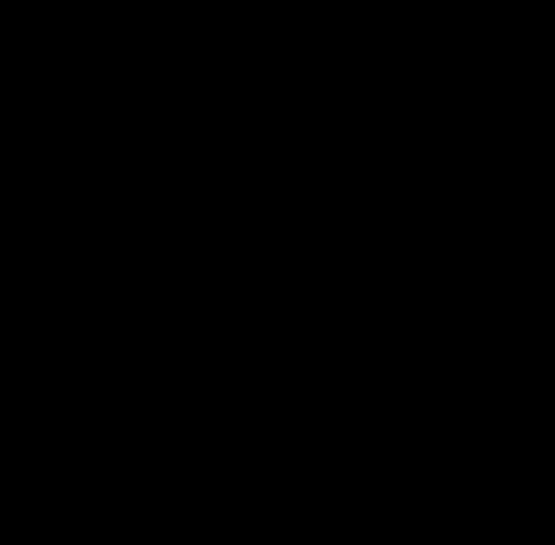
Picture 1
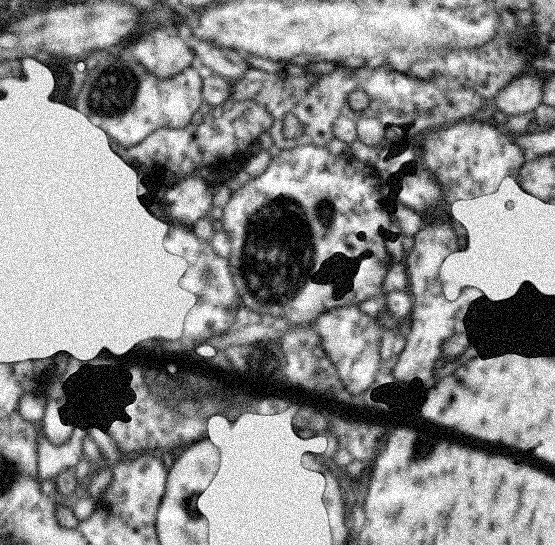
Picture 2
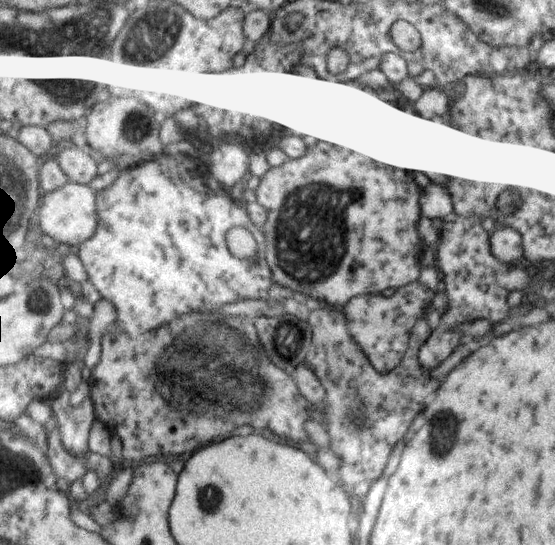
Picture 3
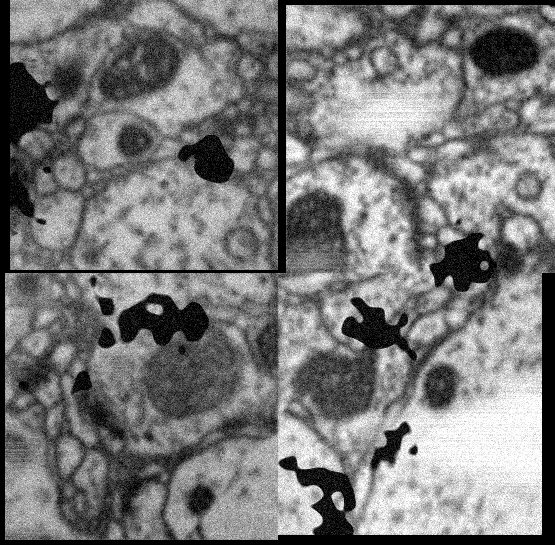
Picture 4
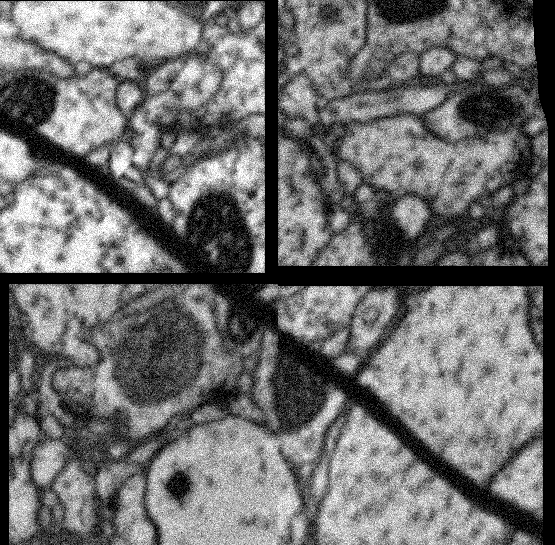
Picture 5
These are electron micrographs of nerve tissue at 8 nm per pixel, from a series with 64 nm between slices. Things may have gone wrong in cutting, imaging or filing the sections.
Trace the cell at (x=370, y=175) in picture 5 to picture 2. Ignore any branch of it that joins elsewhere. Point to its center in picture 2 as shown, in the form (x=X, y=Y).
(x=477, y=169)

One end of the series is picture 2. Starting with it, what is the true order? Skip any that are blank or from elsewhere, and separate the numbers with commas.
2, 3, 4, 5

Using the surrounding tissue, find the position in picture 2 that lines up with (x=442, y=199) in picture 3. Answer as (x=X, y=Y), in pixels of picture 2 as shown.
(x=409, y=216)

